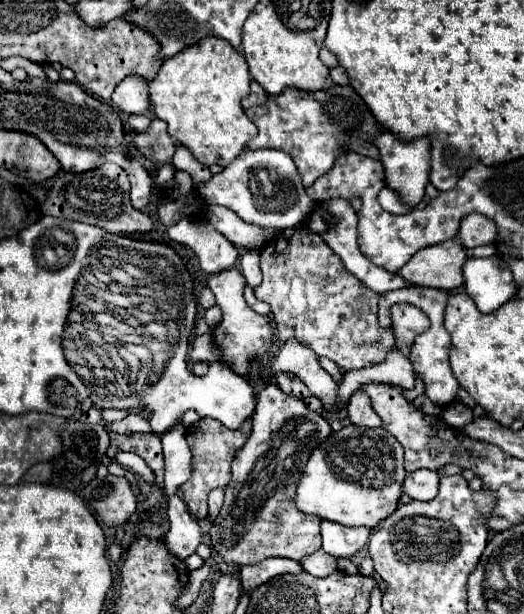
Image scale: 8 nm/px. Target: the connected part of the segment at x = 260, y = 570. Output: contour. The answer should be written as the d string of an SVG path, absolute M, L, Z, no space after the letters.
M270 557L258 565L246 565L240 569L240 581L246 591L256 589L258 585L266 583L268 579L276 575L286 575L286 573L300 573L302 565L300 561L294 559L282 559L282 557Z

